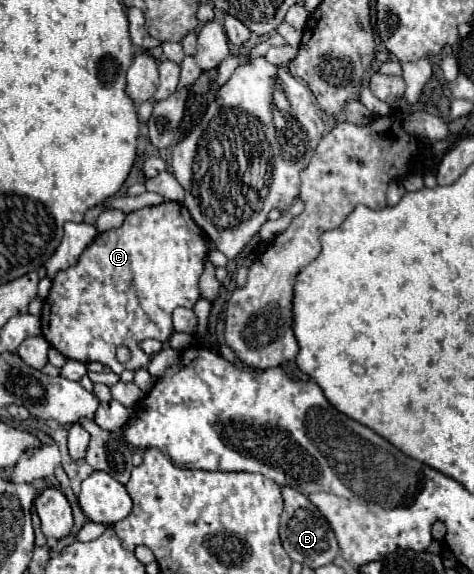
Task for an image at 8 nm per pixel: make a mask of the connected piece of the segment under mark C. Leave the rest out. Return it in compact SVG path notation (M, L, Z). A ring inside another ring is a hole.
M162 202L134 210L126 216L120 228L102 232L80 254L78 262L66 270L60 270L52 280L52 290L42 306L42 336L64 358L88 362L100 362L112 372L138 370L148 366L150 358L142 352L140 342L156 339L165 342L174 332L172 313L174 308L192 308L200 298L198 280L204 270L204 258L208 254L208 236L192 220L188 210L180 202ZM128 346L132 358L124 364L116 362L116 348Z

